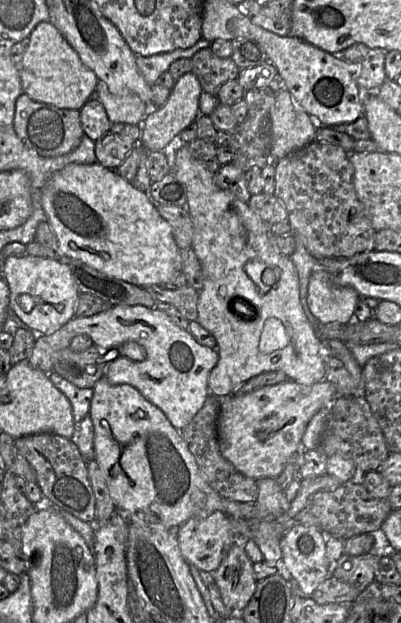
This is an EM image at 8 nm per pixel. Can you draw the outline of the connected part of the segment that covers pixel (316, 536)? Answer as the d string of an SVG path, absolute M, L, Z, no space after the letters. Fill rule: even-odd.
M294 525L281 537L280 547L284 564L304 594L310 595L320 584L333 577L326 559L326 535L317 528Z

